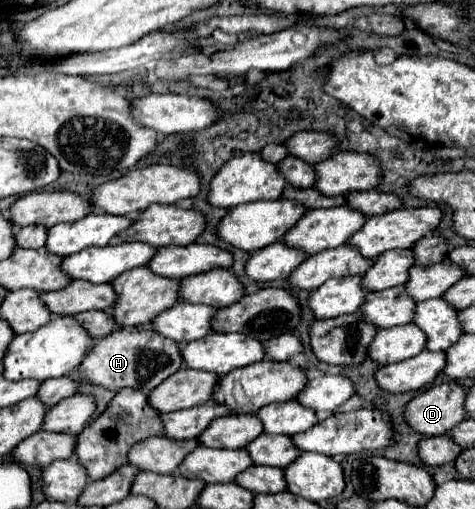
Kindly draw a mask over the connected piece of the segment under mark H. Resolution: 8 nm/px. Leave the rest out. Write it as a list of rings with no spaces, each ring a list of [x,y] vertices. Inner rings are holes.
[[[121,329],[95,343],[95,347],[83,359],[79,375],[85,383],[105,385],[109,389],[137,387],[149,393],[179,369],[181,369],[181,349],[177,341],[157,335],[157,331]]]

